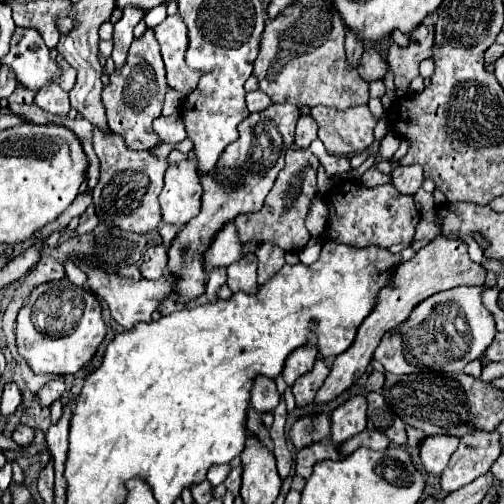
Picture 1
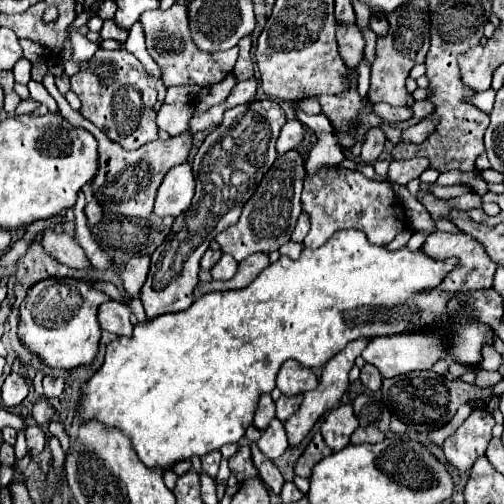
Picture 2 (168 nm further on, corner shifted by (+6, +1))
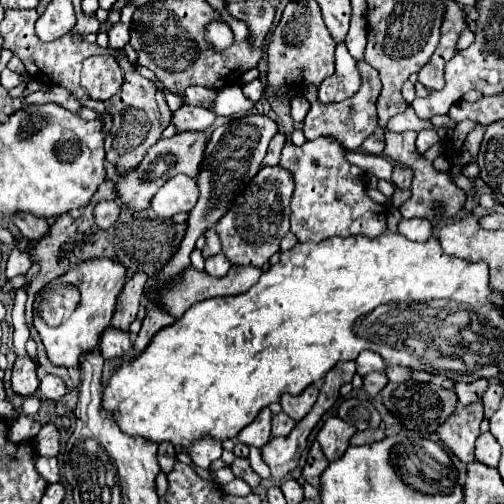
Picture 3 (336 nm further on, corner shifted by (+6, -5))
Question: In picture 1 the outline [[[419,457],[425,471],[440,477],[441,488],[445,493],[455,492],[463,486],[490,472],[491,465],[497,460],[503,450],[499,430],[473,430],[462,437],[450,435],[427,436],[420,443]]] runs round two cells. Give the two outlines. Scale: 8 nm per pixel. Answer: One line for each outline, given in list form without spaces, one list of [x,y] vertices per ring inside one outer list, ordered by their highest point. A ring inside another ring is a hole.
[[[473,430],[460,437],[460,444],[440,474],[441,488],[445,493],[455,492],[490,472],[491,465],[502,453],[499,430]]]
[[[450,435],[427,436],[420,443],[419,457],[425,471],[440,477],[449,459],[460,444],[460,437]]]

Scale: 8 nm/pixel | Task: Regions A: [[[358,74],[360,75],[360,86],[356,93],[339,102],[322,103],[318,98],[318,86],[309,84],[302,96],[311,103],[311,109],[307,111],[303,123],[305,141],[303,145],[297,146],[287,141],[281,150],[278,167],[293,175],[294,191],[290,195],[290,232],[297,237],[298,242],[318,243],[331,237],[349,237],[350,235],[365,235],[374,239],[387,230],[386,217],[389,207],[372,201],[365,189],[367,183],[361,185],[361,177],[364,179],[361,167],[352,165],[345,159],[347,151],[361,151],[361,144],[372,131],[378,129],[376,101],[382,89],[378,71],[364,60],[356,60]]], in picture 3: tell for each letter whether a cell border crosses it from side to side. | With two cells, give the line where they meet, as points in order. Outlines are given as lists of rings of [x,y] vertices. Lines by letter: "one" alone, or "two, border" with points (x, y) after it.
A: two, border (308, 140), (327, 135), (333, 137), (348, 150)

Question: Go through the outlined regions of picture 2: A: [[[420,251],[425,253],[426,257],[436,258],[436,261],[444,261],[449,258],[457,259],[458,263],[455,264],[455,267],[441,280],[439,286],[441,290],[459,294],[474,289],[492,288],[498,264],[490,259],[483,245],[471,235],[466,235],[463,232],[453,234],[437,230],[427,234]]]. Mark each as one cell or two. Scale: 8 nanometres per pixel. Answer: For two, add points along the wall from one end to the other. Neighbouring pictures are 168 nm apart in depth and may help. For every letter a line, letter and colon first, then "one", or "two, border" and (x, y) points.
A: one

